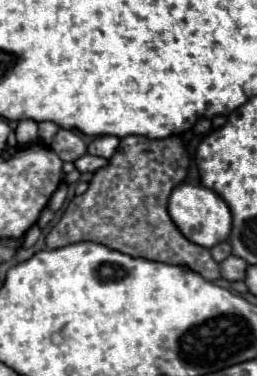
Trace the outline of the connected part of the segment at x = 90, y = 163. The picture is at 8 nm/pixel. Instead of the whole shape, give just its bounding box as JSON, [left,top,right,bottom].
[74,154,108,172]

